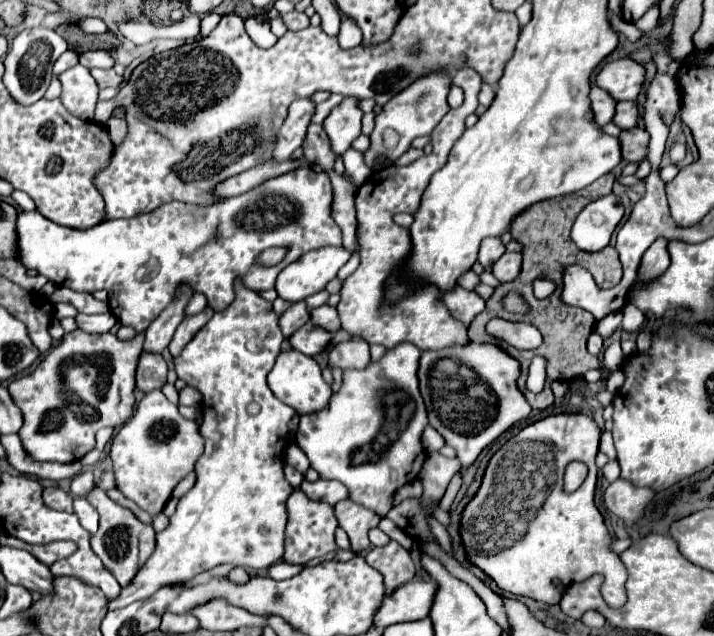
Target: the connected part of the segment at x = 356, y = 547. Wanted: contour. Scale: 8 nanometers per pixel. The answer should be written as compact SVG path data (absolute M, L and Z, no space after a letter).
M340 501L334 507L334 513L336 513L338 525L346 531L350 539L350 549L354 553L368 549L370 547L368 531L378 527L380 517L374 511L368 511L366 507L360 507L358 503L352 503L352 501Z

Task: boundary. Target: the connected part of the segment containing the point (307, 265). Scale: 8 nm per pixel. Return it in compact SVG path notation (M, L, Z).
M322 247L308 251L296 263L284 267L276 279L278 297L296 303L320 293L328 281L332 281L338 269L350 259L344 247Z

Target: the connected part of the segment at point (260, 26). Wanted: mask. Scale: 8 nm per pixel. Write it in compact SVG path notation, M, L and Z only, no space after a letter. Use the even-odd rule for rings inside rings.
M248 17L246 31L258 47L272 47L278 41L278 37L270 31L270 23L262 17Z

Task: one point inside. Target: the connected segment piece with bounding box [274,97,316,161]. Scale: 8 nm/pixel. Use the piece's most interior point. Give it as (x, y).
(291, 135)

